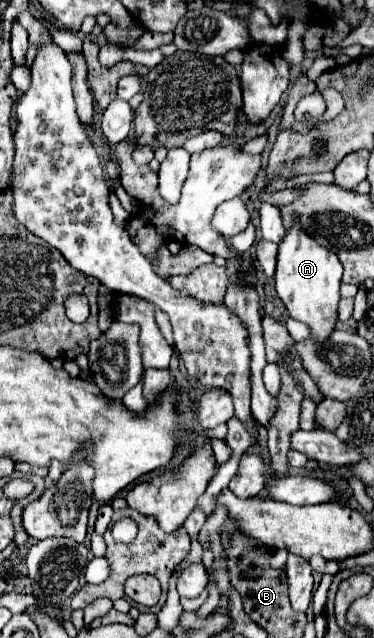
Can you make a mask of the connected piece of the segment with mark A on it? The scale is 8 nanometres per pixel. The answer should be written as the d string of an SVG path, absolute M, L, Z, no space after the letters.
M294 219L278 245L278 265L274 275L276 293L284 301L290 317L304 321L312 329L314 339L326 339L338 323L340 277L342 263L336 253L310 239L310 235L300 227L300 219Z

